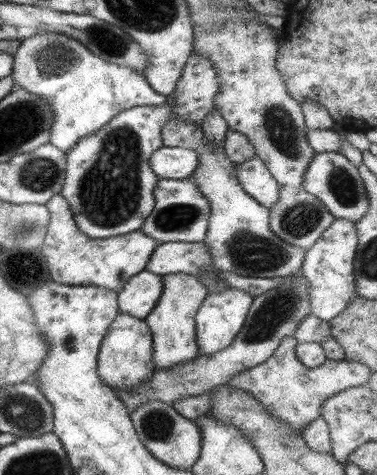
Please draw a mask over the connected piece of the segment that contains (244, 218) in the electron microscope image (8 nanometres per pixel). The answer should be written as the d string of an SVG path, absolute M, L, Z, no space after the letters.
M168 119L160 127L160 138L164 147L188 148L197 154L198 167L189 178L197 184L210 207L211 215L203 242L208 246L214 268L251 278L286 277L300 270L304 249L291 246L269 230L269 209L244 194L233 173L236 164L226 160L223 147L212 148L204 142L201 125L194 127L186 121L182 123Z

